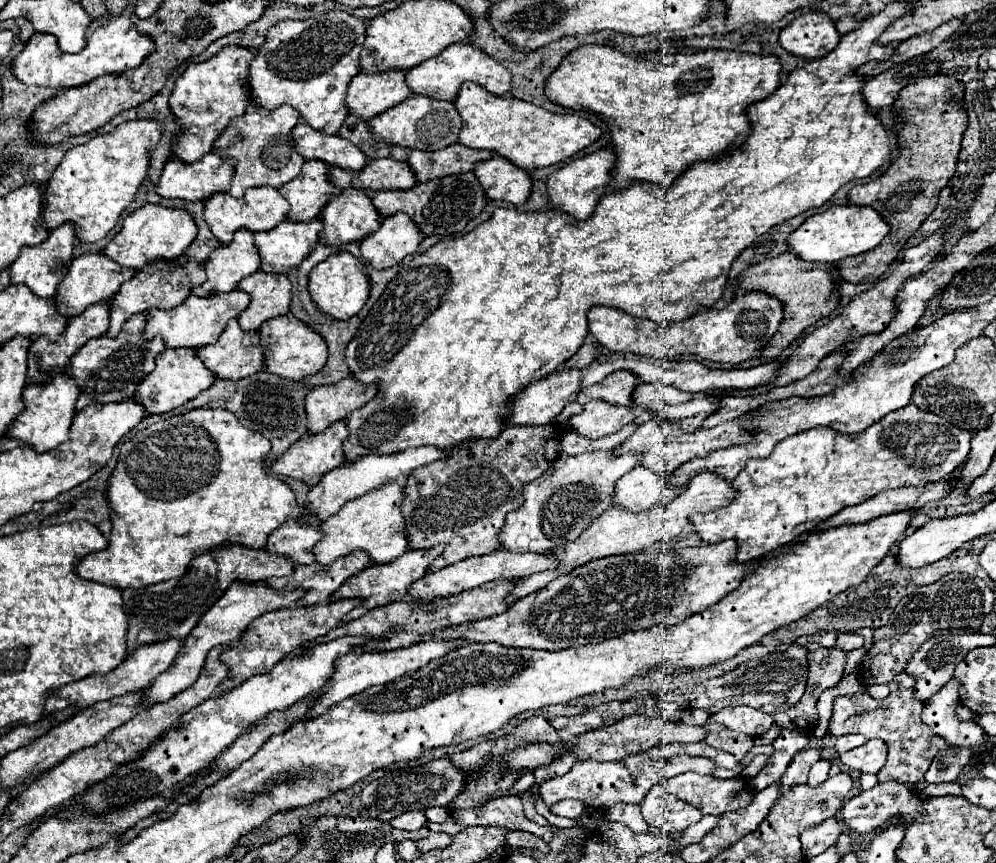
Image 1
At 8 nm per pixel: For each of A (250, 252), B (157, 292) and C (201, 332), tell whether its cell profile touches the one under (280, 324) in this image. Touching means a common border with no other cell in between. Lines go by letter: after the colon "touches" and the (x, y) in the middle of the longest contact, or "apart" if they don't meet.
A: apart
B: apart
C: apart

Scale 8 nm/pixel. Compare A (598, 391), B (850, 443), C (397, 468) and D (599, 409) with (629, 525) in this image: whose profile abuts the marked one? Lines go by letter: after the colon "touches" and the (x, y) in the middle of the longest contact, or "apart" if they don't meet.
A: apart
B: touches (715, 508)
C: apart
D: apart

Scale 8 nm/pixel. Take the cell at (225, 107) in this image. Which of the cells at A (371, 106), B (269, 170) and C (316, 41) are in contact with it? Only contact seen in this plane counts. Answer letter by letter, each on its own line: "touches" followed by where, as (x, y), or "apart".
A: apart
B: touches (231, 122)
C: touches (249, 76)

